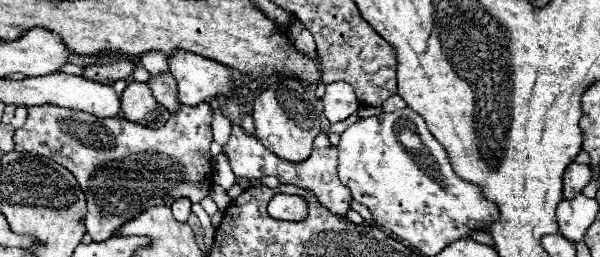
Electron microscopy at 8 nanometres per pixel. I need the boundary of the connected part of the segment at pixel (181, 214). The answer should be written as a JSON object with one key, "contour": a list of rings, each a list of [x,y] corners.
{"contour":[[[178,198],[178,200],[174,200],[174,204],[172,204],[170,208],[172,208],[172,214],[174,214],[176,220],[186,222],[188,216],[190,216],[190,206],[192,206],[190,200],[186,200],[186,198]]]}

